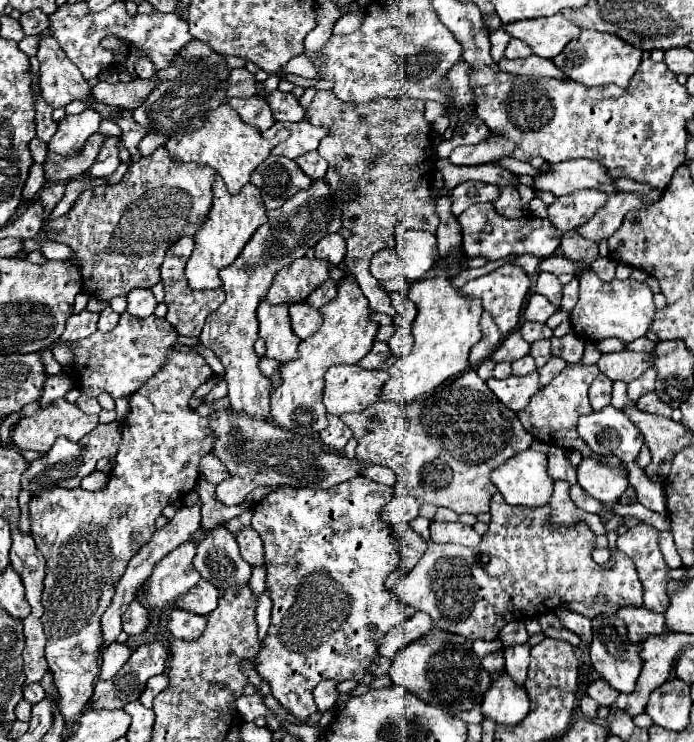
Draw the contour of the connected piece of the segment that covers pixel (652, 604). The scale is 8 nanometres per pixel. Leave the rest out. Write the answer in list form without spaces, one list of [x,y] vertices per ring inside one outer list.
[[[637,524],[617,538],[617,548],[633,560],[639,572],[639,580],[643,584],[645,594],[645,608],[663,614],[663,610],[669,606],[667,596],[669,568],[657,546],[657,536],[659,530],[655,530],[653,526]]]

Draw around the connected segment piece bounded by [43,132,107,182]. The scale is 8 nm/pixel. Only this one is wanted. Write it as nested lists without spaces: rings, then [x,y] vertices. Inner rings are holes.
[[[101,132],[93,134],[93,138],[89,138],[89,142],[85,142],[81,154],[73,156],[73,158],[63,158],[63,156],[57,156],[57,154],[49,154],[49,158],[43,162],[47,180],[49,182],[69,182],[73,178],[79,178],[79,174],[85,174],[93,166],[101,146],[105,144],[105,138],[107,136],[101,134]]]

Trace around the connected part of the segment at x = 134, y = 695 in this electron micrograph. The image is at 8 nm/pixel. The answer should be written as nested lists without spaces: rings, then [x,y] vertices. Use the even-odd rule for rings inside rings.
[[[151,642],[151,644],[145,644],[145,646],[139,646],[113,678],[97,680],[95,692],[89,700],[89,706],[91,708],[103,708],[103,710],[115,710],[115,708],[123,708],[125,704],[133,702],[133,700],[139,700],[141,692],[145,690],[147,680],[155,674],[165,672],[167,658],[169,658],[169,644],[167,642]]]

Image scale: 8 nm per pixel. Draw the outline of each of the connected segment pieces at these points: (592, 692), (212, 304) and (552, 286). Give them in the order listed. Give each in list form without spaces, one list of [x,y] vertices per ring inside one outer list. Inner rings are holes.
[[[603,678],[599,680],[593,680],[589,686],[587,686],[587,694],[601,706],[611,706],[615,700],[617,700],[617,690],[613,690]]]
[[[185,236],[179,242],[175,242],[169,248],[169,252],[165,254],[165,260],[161,264],[161,280],[163,280],[165,304],[167,304],[167,316],[165,318],[169,320],[169,324],[175,326],[175,330],[179,334],[197,338],[203,330],[203,324],[205,324],[205,318],[209,316],[209,312],[217,310],[223,304],[225,293],[222,288],[213,290],[193,290],[193,288],[189,288],[187,278],[185,278],[185,264],[187,264],[191,252],[193,252],[193,238],[191,236]]]
[[[541,272],[539,274],[539,278],[537,278],[537,284],[535,284],[535,292],[537,294],[543,294],[553,306],[557,306],[559,308],[559,304],[561,304],[561,290],[563,290],[563,286],[561,286],[561,282],[557,280],[557,276],[553,276],[553,274],[549,274],[549,272]]]

